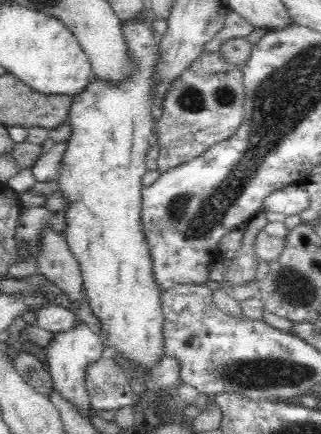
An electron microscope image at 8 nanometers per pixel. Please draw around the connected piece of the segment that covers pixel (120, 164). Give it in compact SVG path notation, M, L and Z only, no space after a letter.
M122 21L123 34L128 41L129 51L132 51L133 56L139 60L139 71L133 75L132 79L129 79L127 83L121 85L108 85L108 83L102 83L98 81L94 75L91 77L91 83L89 83L87 89L83 92L79 92L72 97L71 107L69 109L68 120L72 132L69 139L66 141L67 147L65 153L62 156L62 168L57 175L58 185L60 189L63 189L64 198L66 201L71 200L71 207L65 208L63 214L67 218L67 227L65 229L65 239L69 246L70 253L77 259L78 264L82 272L83 290L87 299L89 299L89 306L93 311L94 318L97 320L97 333L98 337L103 335L105 337L105 347L113 347L115 349L115 357L117 359L131 359L131 361L137 361L141 367L147 367L151 369L153 365L160 363L160 359L164 355L164 323L165 317L161 308L161 295L163 291L160 290L158 284L154 281L154 274L152 271L152 265L150 260L150 253L147 250L147 244L142 237L142 231L140 227L139 214L141 213L141 189L144 185L141 183L143 175L147 172L147 166L145 165L145 155L147 149L151 147L150 139L154 137L152 135L155 131L155 123L150 117L150 109L154 104L152 97L150 97L150 75L154 69L154 61L158 54L158 39L153 36L153 33L149 30L149 24L144 23L125 23Z

